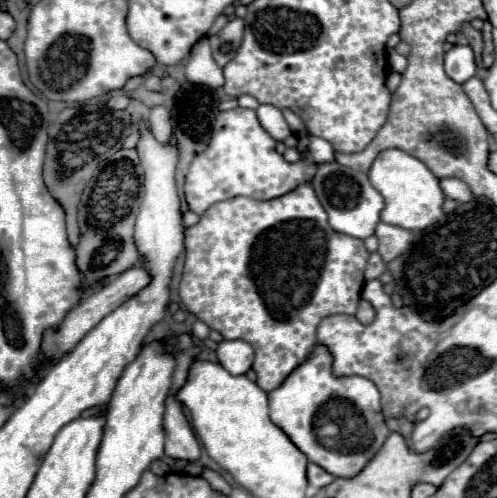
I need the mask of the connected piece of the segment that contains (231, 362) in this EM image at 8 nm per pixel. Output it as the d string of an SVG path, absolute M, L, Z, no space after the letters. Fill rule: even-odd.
M221 341L215 353L217 353L217 361L231 375L243 375L251 369L253 347L245 341Z

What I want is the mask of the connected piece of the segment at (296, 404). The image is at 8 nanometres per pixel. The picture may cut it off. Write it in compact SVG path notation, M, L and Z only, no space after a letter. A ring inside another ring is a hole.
M317 345L311 357L297 367L279 389L273 389L269 393L269 409L271 409L271 419L285 435L291 439L291 443L315 465L323 467L327 473L333 477L343 477L351 479L377 455L377 451L383 447L385 439L389 437L389 429L383 421L381 407L379 407L379 391L373 381L365 377L343 377L337 379L331 375L331 355L325 347Z

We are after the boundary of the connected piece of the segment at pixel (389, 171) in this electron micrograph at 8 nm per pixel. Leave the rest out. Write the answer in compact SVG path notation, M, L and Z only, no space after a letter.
M385 149L377 155L369 169L371 185L383 195L385 209L381 221L403 227L403 229L425 229L441 217L441 205L445 201L439 179L415 157L401 149Z

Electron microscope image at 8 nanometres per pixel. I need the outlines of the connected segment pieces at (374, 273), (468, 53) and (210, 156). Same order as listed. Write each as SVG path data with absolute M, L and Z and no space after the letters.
M371 253L369 263L367 263L367 269L365 269L365 279L367 279L367 281L377 279L385 269L387 269L387 265L385 265L383 259L379 257L379 253Z
M455 45L451 51L445 53L445 73L455 83L465 83L477 73L473 49L469 45Z
M235 107L231 111L221 111L211 131L209 149L193 159L185 179L185 199L191 211L203 215L213 203L239 195L251 199L281 197L293 191L299 183L313 179L317 169L315 163L285 163L275 151L275 145L277 141L261 127L253 109Z

